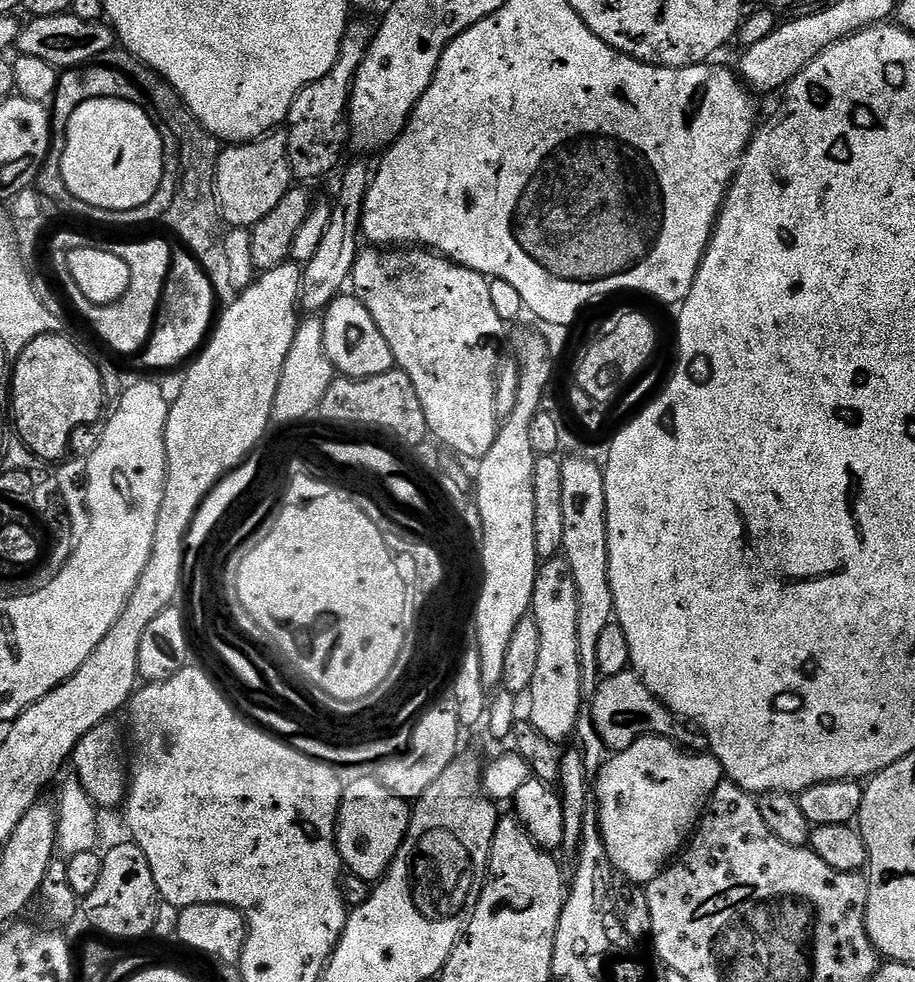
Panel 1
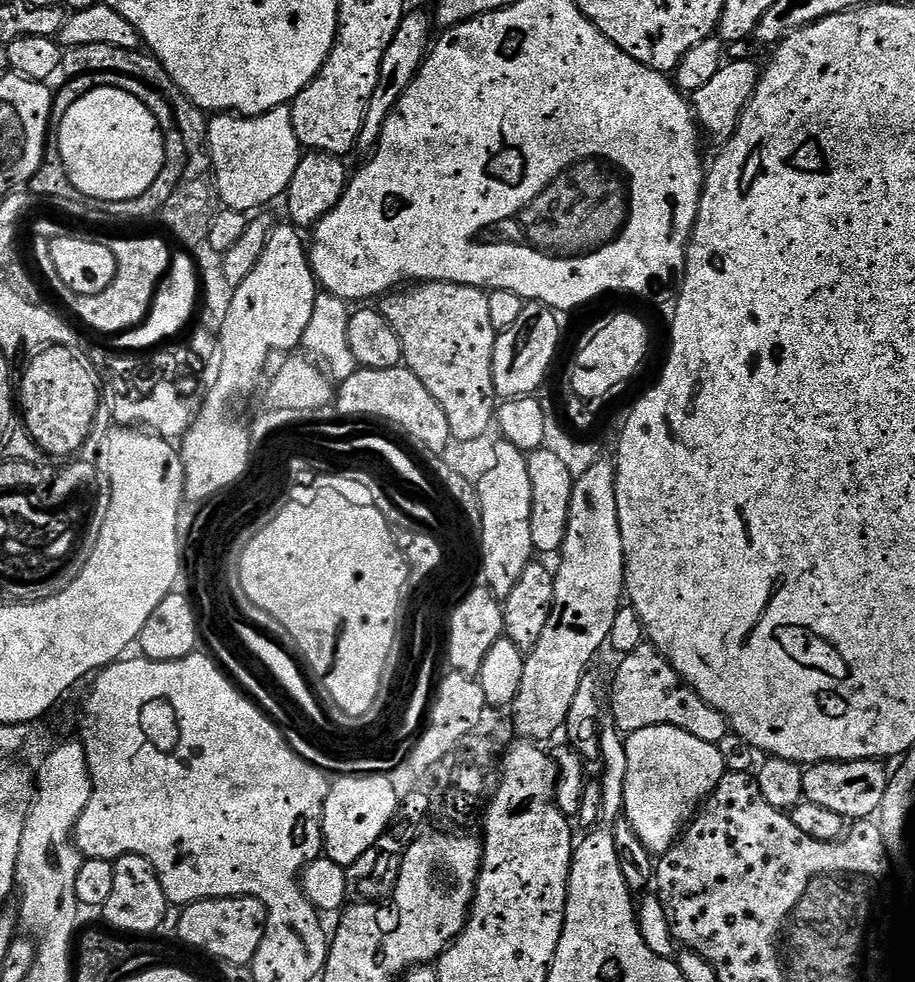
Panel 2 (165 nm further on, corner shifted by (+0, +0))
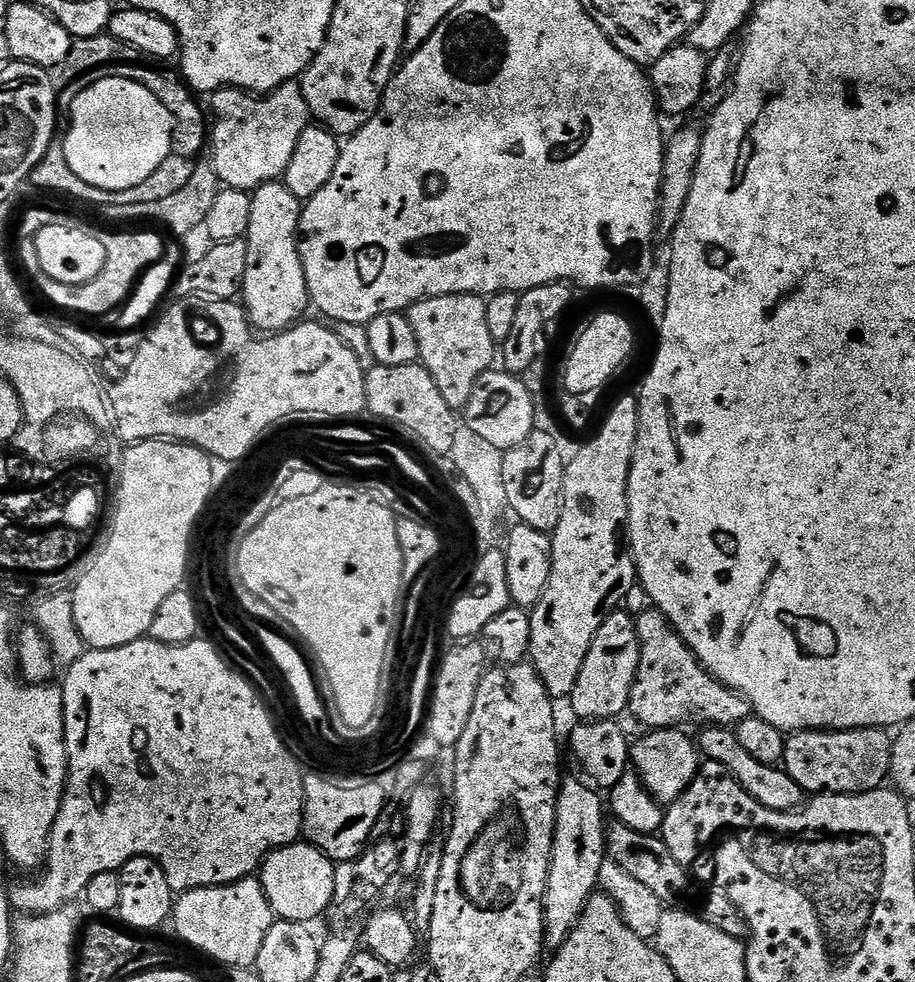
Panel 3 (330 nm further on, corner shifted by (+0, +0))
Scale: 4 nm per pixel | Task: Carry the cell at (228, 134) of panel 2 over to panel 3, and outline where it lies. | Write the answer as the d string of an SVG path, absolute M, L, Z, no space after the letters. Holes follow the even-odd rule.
M293 82L290 84L284 84L280 88L276 88L267 94L242 92L239 88L222 88L218 92L211 93L210 100L212 100L212 112L210 108L210 152L212 148L212 161L210 161L210 164L214 171L218 174L221 185L230 188L237 188L243 192L252 192L253 190L260 188L263 184L271 184L279 181L284 175L286 166L290 166L290 158L294 158L294 150L298 146L298 138L302 138L302 130L309 127L310 124L306 98L302 94L299 83Z

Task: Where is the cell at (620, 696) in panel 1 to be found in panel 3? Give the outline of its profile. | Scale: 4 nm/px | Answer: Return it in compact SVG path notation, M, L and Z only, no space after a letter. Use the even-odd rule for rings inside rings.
M647 608L643 613L637 615L636 625L638 626L640 657L638 658L638 674L630 690L628 712L638 723L645 724L645 729L679 729L681 726L688 726L684 724L700 724L699 726L715 726L732 730L737 724L749 720L754 715L747 698L730 690L700 665L698 658L690 650L690 646L686 646L686 642L676 633L672 623L657 608Z

